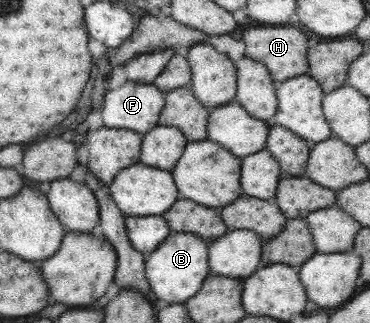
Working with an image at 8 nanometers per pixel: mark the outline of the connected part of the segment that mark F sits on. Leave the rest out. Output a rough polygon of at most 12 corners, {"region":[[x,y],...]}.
{"region":[[128,81],[103,94],[104,127],[145,134],[165,93]]}

